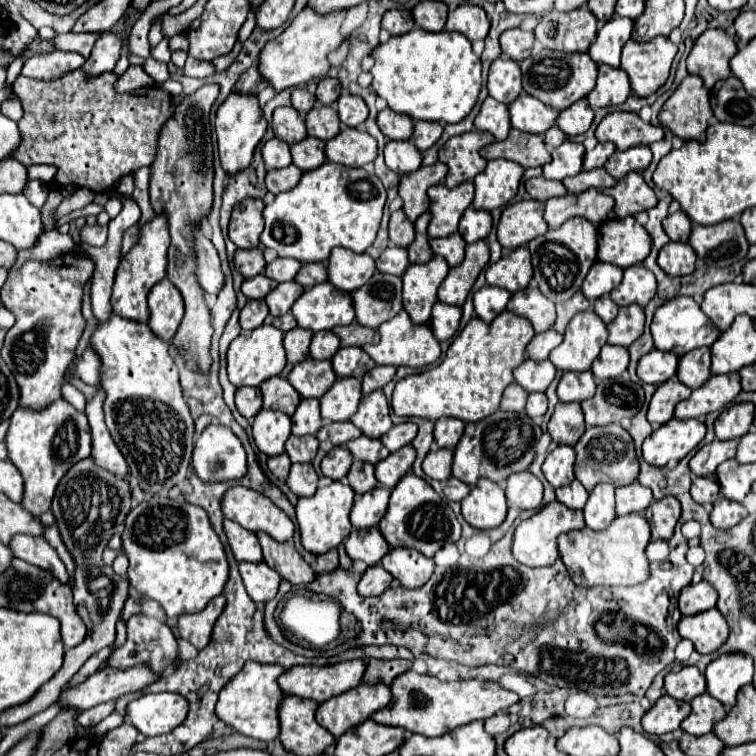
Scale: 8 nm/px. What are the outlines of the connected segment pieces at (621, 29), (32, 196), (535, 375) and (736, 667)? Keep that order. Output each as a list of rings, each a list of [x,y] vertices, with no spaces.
[[[612,17],[600,31],[596,41],[592,43],[588,55],[596,63],[604,63],[610,67],[620,67],[620,53],[626,41],[632,39],[634,21],[628,17]]]
[[[30,181],[28,185],[28,191],[24,191],[24,195],[28,197],[28,201],[36,206],[41,206],[46,203],[46,197],[48,197],[48,189],[46,189],[46,183],[44,181]]]
[[[526,359],[520,367],[514,369],[514,379],[522,385],[528,393],[545,392],[548,385],[556,377],[556,367],[551,361],[532,361]]]
[[[720,655],[706,669],[706,689],[730,709],[736,703],[740,687],[752,683],[752,673],[754,665],[750,655]]]

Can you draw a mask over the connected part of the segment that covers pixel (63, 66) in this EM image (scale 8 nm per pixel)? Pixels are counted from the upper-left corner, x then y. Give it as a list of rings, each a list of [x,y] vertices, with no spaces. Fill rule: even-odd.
[[[50,51],[44,55],[32,55],[24,61],[22,75],[42,79],[42,81],[56,81],[66,73],[80,69],[84,65],[84,57],[78,53],[64,53],[64,51]]]

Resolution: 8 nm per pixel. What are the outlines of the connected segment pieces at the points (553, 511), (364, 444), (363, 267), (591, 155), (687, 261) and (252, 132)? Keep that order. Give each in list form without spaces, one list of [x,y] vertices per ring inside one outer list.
[[[552,501],[546,507],[542,507],[534,517],[522,521],[516,527],[514,547],[512,547],[514,559],[528,565],[528,567],[552,565],[556,561],[556,555],[558,555],[558,547],[556,547],[558,535],[568,533],[572,529],[582,529],[582,527],[584,527],[584,513],[582,511],[574,511],[574,509],[568,509],[566,505],[562,505],[558,501]]]
[[[366,435],[354,439],[354,441],[348,441],[346,445],[350,449],[350,453],[360,459],[360,461],[366,461],[366,463],[372,463],[376,465],[378,461],[386,459],[390,455],[390,451],[380,443],[380,439],[370,439]]]
[[[336,247],[328,259],[328,281],[346,293],[352,293],[368,283],[374,271],[376,265],[370,255],[354,253],[344,247]]]
[[[598,143],[592,151],[586,151],[584,155],[584,171],[604,167],[604,163],[610,159],[610,155],[616,151],[612,143]]]
[[[666,243],[658,253],[658,265],[668,275],[690,275],[696,269],[696,253],[688,243]]]
[[[230,93],[228,99],[218,107],[216,111],[216,135],[218,135],[218,151],[222,167],[228,175],[238,173],[240,169],[246,169],[252,161],[254,149],[260,143],[260,139],[266,133],[266,119],[262,115],[262,107],[258,103],[258,95],[250,93]]]

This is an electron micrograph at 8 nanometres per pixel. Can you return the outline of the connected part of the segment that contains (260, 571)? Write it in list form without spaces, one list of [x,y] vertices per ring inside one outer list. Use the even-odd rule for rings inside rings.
[[[240,563],[240,575],[254,603],[268,603],[276,597],[282,577],[266,563]]]

